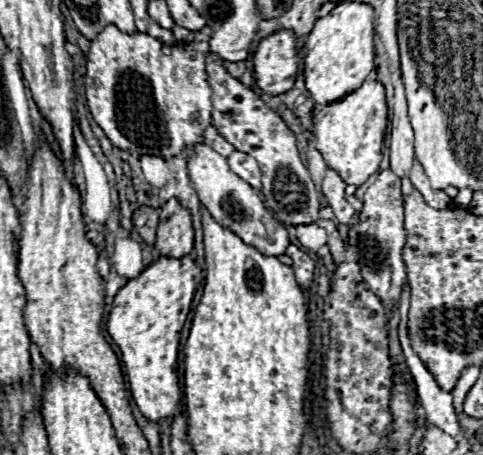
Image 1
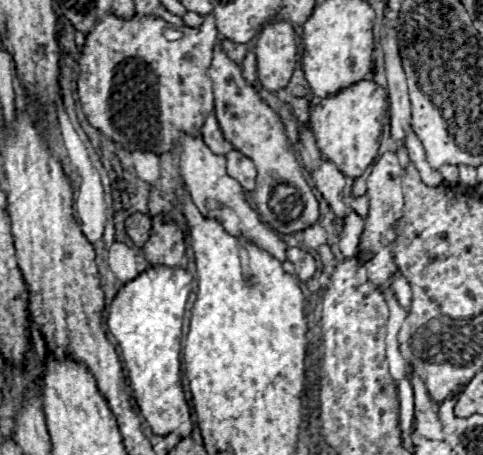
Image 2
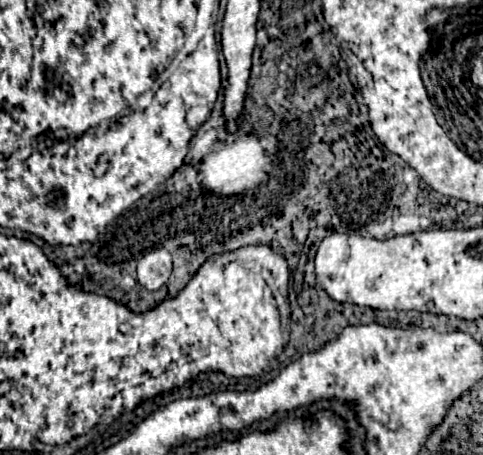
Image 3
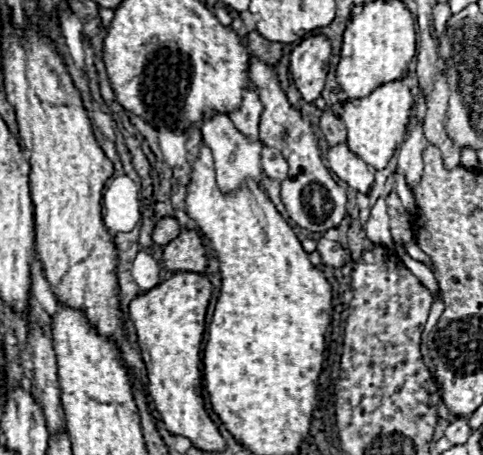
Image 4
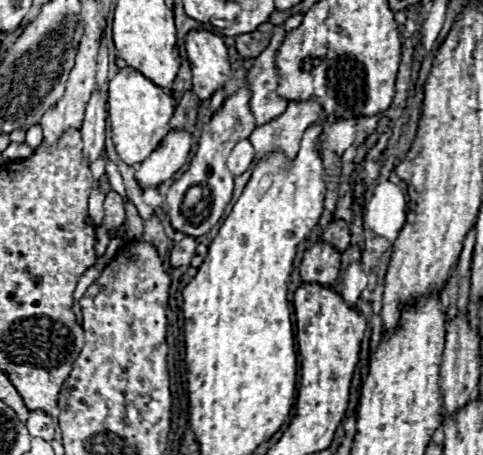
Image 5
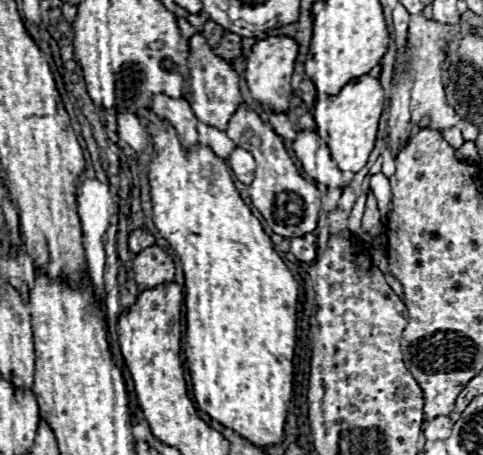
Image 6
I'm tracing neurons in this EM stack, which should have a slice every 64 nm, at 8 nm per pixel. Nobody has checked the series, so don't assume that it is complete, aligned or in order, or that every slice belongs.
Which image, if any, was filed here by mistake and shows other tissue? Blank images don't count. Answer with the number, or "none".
3

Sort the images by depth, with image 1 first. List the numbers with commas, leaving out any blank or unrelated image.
1, 2, 4, 5, 6

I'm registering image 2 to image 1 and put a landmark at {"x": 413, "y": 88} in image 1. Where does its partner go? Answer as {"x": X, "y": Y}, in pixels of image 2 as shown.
{"x": 413, "y": 92}

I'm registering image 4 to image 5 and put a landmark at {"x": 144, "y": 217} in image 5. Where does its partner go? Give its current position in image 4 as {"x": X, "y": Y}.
{"x": 367, "y": 215}

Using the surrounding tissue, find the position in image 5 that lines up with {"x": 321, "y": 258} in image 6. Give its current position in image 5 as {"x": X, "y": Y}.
{"x": 164, "y": 257}

